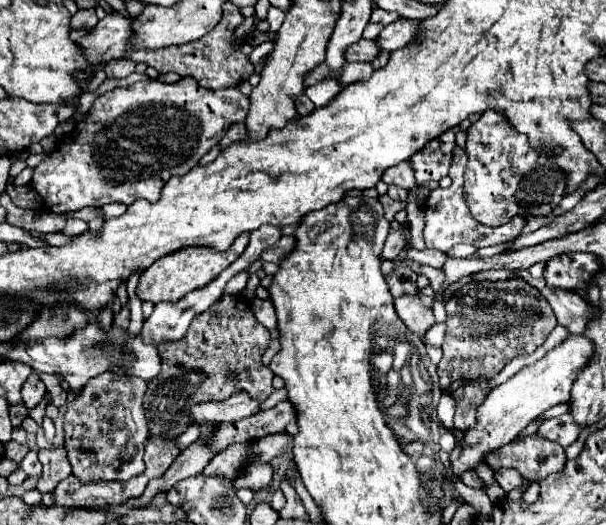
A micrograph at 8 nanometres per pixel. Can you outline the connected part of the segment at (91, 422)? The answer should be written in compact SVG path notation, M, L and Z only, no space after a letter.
M112 372L100 374L86 384L86 388L66 404L64 414L64 446L68 450L68 462L72 474L82 482L110 482L110 480L128 480L144 470L144 446L148 440L148 424L144 414L144 390L146 382L130 376L116 376Z

